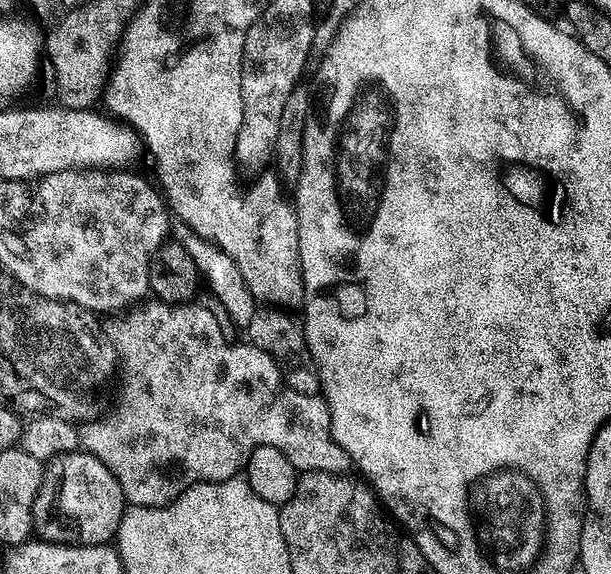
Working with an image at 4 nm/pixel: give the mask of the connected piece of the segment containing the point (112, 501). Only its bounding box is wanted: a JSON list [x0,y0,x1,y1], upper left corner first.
[32,449,126,547]

